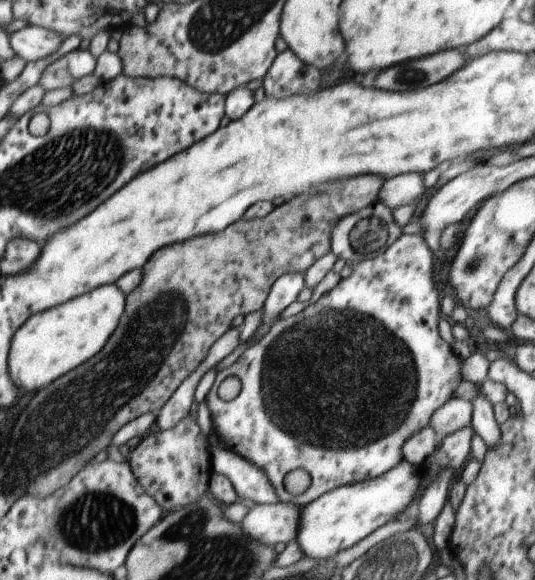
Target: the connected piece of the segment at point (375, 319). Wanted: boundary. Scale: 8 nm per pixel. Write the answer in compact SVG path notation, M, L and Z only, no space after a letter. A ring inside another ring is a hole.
M402 233L399 238L384 248L381 254L371 256L355 263L352 266L352 273L348 278L339 281L331 291L333 294L343 294L343 290L349 290L347 294L351 296L371 296L367 298L367 306L385 306L385 308L365 308L365 310L355 310L355 308L345 308L345 310L325 310L315 318L303 318L301 322L293 324L294 317L278 319L271 330L268 330L256 343L253 343L239 358L235 364L229 368L221 370L216 374L215 382L208 392L206 401L211 411L212 424L217 430L219 440L225 444L225 449L232 453L239 454L261 468L265 472L271 486L275 489L279 500L284 503L306 504L319 500L326 492L334 491L336 488L366 481L367 479L377 479L378 476L385 475L391 468L395 468L402 462L401 447L403 443L413 436L415 432L423 430L429 425L429 420L434 416L434 412L445 402L450 402L453 390L457 388L463 378L461 378L461 362L457 356L451 354L449 344L439 336L437 332L437 322L439 322L439 290L433 280L433 254L427 248L426 239L422 235L410 235ZM229 376L236 376L241 381L241 390L238 396L230 401L224 401L217 395L219 384ZM301 468L311 474L311 486L307 492L299 496L291 496L283 488L283 478L287 472Z

